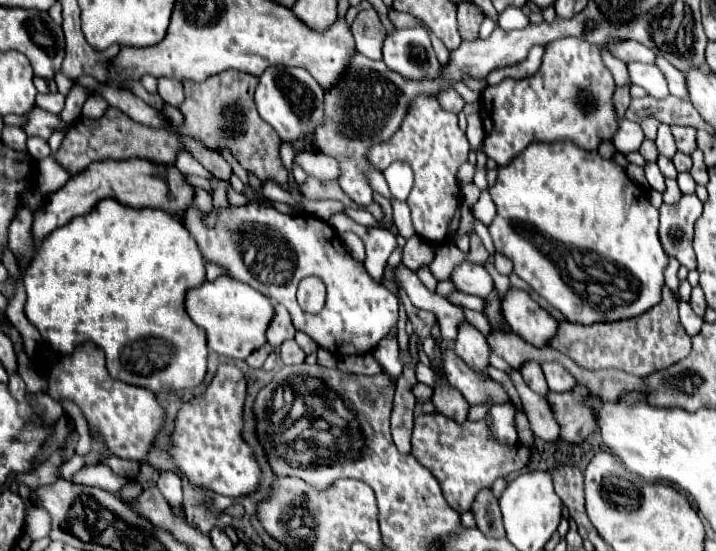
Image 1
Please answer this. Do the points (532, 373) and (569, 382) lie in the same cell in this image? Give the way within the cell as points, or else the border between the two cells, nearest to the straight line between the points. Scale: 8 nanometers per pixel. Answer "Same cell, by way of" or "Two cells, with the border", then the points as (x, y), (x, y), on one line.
Two cells, with the border (541, 365), (548, 383), (549, 391)

